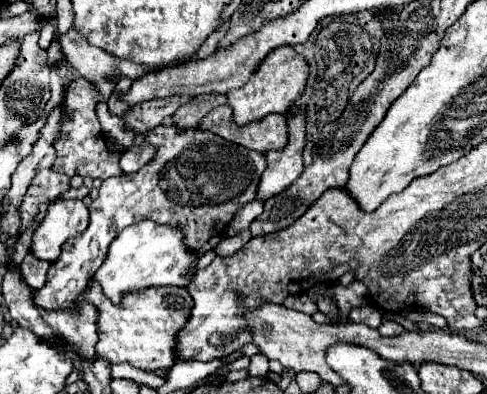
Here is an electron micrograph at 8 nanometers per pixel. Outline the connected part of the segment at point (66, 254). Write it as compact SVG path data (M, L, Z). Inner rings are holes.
M161 124L155 130L147 132L145 142L155 148L155 156L151 158L149 164L145 164L135 174L121 174L117 178L103 180L103 184L99 188L99 196L89 206L91 218L89 218L87 230L81 236L73 238L73 242L67 242L63 246L61 256L49 268L47 284L41 290L37 290L37 294L35 294L37 306L43 306L47 310L69 308L77 300L77 296L87 288L87 282L95 274L97 266L101 266L101 262L105 260L107 248L113 242L113 238L117 238L117 234L123 228L127 228L129 224L135 224L141 220L153 220L163 226L173 226L183 232L185 246L189 246L191 250L199 250L203 244L207 244L209 238L221 236L225 232L229 220L233 218L233 214L237 212L239 206L243 206L255 198L259 178L267 166L265 154L251 152L251 150L237 146L209 130L199 130L199 128L181 130L177 126Z

